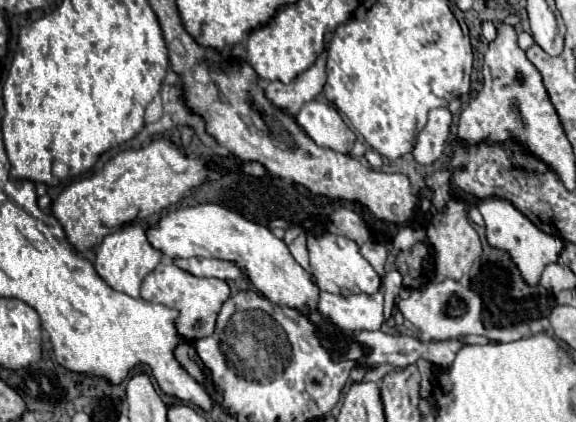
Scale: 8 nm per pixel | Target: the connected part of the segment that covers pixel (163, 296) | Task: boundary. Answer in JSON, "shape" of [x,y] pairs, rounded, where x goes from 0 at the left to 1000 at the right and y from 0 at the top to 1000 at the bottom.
{"shape":[[[276,623],[269,642],[262,642],[248,675],[245,675],[245,704],[262,718],[280,718],[290,727],[300,727],[311,737],[307,756],[307,784],[321,808],[342,808],[352,799],[363,799],[373,780],[373,756],[384,737],[384,723],[398,709],[398,675],[384,661],[356,661],[356,656],[339,656],[304,623]]]}

